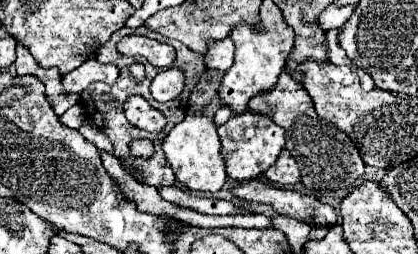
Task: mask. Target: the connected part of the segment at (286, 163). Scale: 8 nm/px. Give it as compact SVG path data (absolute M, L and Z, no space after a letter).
M284 149L278 157L278 161L264 173L264 177L270 183L278 183L278 185L294 185L300 181L300 169L296 165L296 161L290 157L290 153Z

